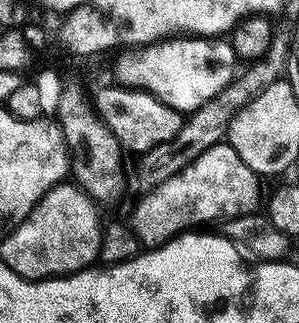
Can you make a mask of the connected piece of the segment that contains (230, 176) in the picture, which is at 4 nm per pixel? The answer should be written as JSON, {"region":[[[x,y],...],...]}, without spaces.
{"region":[[[228,142],[216,144],[203,150],[203,154],[199,154],[187,167],[171,174],[165,182],[159,182],[159,186],[155,186],[150,192],[144,193],[140,197],[141,201],[133,208],[133,220],[131,219],[133,233],[137,235],[138,241],[146,249],[158,248],[161,244],[167,243],[174,236],[186,230],[209,225],[207,223],[211,220],[228,222],[237,216],[256,213],[260,209],[257,207],[260,204],[262,207],[263,204],[261,182],[263,182],[262,177],[253,172],[247,166],[247,162],[243,162],[243,158],[239,158],[239,154],[235,154],[235,150]]]}

